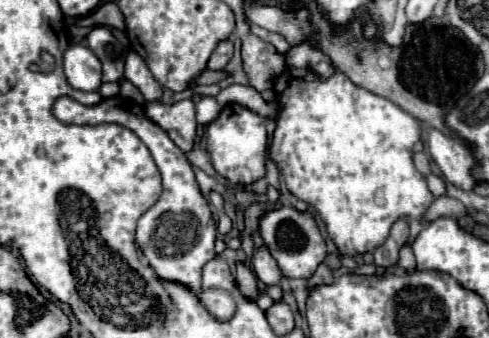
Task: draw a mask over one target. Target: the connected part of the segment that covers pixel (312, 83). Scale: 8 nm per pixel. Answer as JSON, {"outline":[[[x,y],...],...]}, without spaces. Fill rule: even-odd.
{"outline":[[[287,67],[287,69],[275,81],[275,93],[277,93],[277,99],[279,99],[279,113],[277,113],[275,135],[273,135],[273,141],[269,145],[269,159],[277,165],[277,169],[285,177],[287,189],[295,197],[299,197],[301,201],[309,203],[319,213],[319,217],[325,221],[327,233],[333,239],[339,255],[343,255],[343,257],[355,257],[357,253],[361,253],[361,249],[377,249],[377,245],[381,245],[381,241],[385,241],[385,237],[389,237],[389,229],[393,227],[393,221],[397,221],[401,217],[409,217],[409,219],[411,217],[421,217],[429,209],[429,205],[433,203],[433,199],[435,199],[433,193],[427,187],[427,177],[421,175],[417,171],[417,167],[413,165],[413,145],[421,139],[421,133],[423,133],[421,131],[421,125],[419,125],[417,119],[413,119],[409,113],[401,111],[389,99],[379,97],[379,95],[373,95],[373,93],[365,91],[363,87],[357,87],[355,83],[351,83],[341,71],[335,71],[329,79],[321,79],[321,77],[317,77],[310,69],[305,69],[301,77],[293,77],[293,75],[290,75],[291,67]]]}

